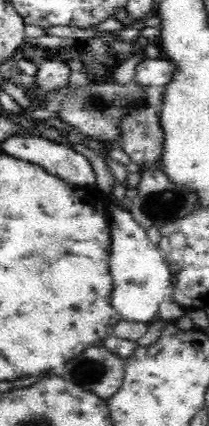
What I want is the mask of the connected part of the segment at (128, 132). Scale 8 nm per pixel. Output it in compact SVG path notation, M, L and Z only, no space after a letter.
M144 103L120 121L122 139L117 143L129 155L131 162L149 168L161 159L164 151L164 132L160 117Z

